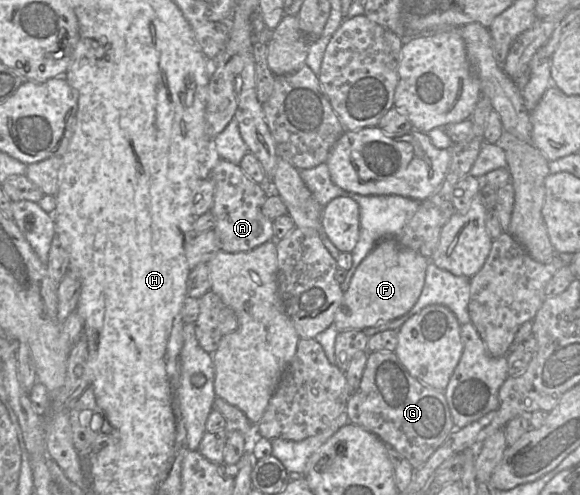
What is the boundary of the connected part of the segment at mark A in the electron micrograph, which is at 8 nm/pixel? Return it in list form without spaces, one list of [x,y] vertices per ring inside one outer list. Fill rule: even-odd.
[[[225,159],[219,160],[211,170],[209,178],[215,185],[211,209],[220,250],[228,253],[249,251],[274,239],[273,220],[267,218],[261,211],[267,197],[276,194],[270,180],[257,183],[242,170],[239,164]]]

